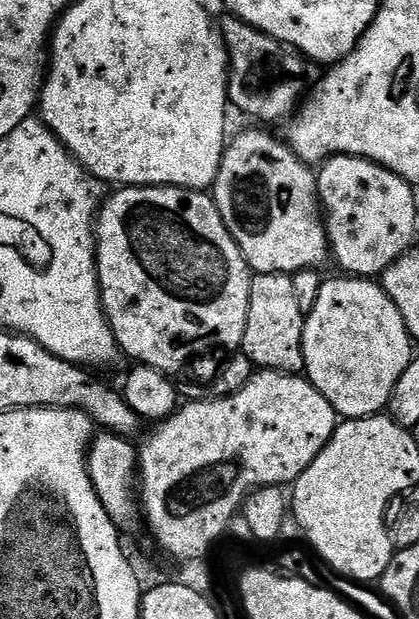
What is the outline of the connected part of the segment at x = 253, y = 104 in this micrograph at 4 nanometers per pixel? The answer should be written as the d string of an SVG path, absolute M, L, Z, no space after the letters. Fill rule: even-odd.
M227 16L224 22L220 21L218 23L219 33L223 36L223 43L227 46L227 57L229 59L229 73L227 75L227 101L232 107L235 106L244 114L247 118L252 118L252 123L255 124L267 124L263 122L283 122L286 123L291 115L294 115L298 111L301 103L304 101L305 95L309 90L309 82L307 86L307 70L303 65L305 65L304 59L300 57L298 53L292 52L288 47L284 46L282 42L278 42L275 38L269 37L265 32L261 32L257 28L253 28L249 24L245 24L239 18L234 16Z

